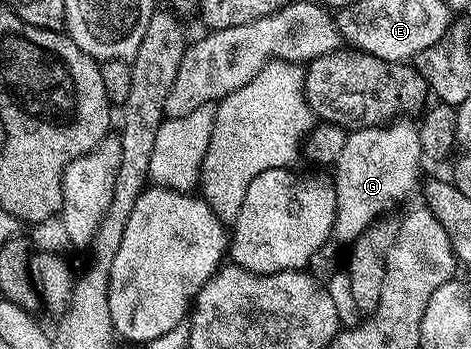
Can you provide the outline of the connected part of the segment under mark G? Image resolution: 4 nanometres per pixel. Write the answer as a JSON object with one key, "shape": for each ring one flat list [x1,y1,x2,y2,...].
{"shape":[[400,117,381,127,356,127,348,134,345,149,333,165,337,197,334,242,350,245,394,203,399,203,419,183,419,166,425,163,418,126]]}

